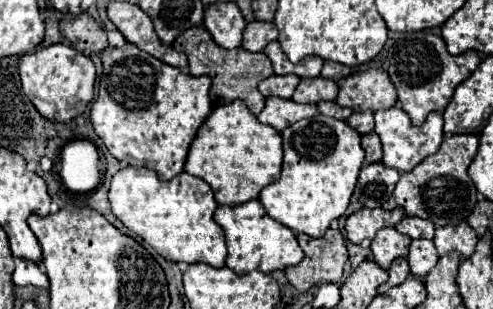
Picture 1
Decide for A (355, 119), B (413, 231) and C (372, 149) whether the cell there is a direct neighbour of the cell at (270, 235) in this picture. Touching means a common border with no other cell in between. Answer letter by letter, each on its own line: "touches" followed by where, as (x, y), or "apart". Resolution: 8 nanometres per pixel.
A: apart
B: apart
C: apart

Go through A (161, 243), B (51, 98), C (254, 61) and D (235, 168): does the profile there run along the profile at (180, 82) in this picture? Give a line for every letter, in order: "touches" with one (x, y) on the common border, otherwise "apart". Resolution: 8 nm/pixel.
A: touches (156, 172)
B: touches (92, 100)
C: touches (209, 87)
D: touches (194, 138)

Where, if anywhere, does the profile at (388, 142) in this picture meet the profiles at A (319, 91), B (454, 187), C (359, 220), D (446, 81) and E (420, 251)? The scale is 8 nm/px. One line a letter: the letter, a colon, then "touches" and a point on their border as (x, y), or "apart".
A: apart
B: touches (426, 156)
C: apart
D: touches (410, 118)
E: apart

